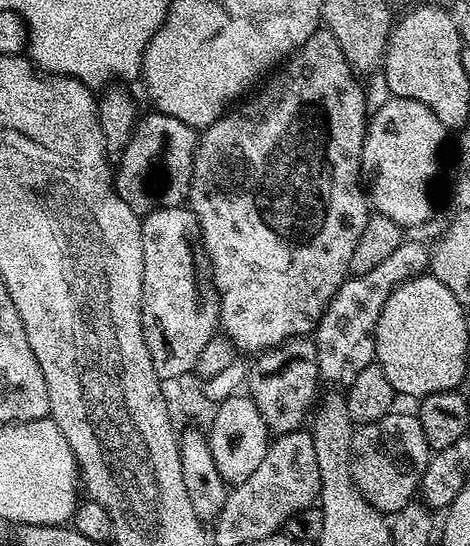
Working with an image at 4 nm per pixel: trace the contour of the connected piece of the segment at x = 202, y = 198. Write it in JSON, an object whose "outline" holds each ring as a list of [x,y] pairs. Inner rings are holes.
{"outline":[[[318,29],[298,51],[293,52],[281,69],[282,71],[254,99],[247,100],[242,107],[234,106],[226,110],[220,119],[216,119],[210,127],[204,128],[203,134],[197,140],[197,149],[193,152],[193,175],[189,180],[187,207],[192,218],[193,215],[197,218],[197,227],[201,230],[201,243],[205,246],[205,255],[209,258],[209,271],[213,274],[213,287],[217,290],[218,301],[221,302],[220,330],[238,352],[269,351],[288,339],[308,336],[316,328],[327,305],[350,274],[351,255],[371,214],[371,203],[363,190],[361,169],[361,150],[365,144],[367,126],[365,89],[360,82],[357,84],[358,76],[346,61],[343,49],[339,49],[339,41],[335,41],[329,30]]]}

